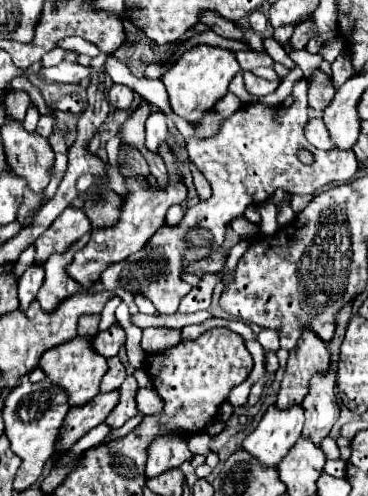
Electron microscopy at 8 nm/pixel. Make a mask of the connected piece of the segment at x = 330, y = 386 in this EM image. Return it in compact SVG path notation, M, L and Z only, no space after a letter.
M332 364L330 370L320 376L314 374L310 380L310 392L304 398L304 414L306 414L306 424L304 424L304 438L310 438L316 446L330 434L334 422L338 420L338 404L334 396L334 378L336 378L336 366Z

